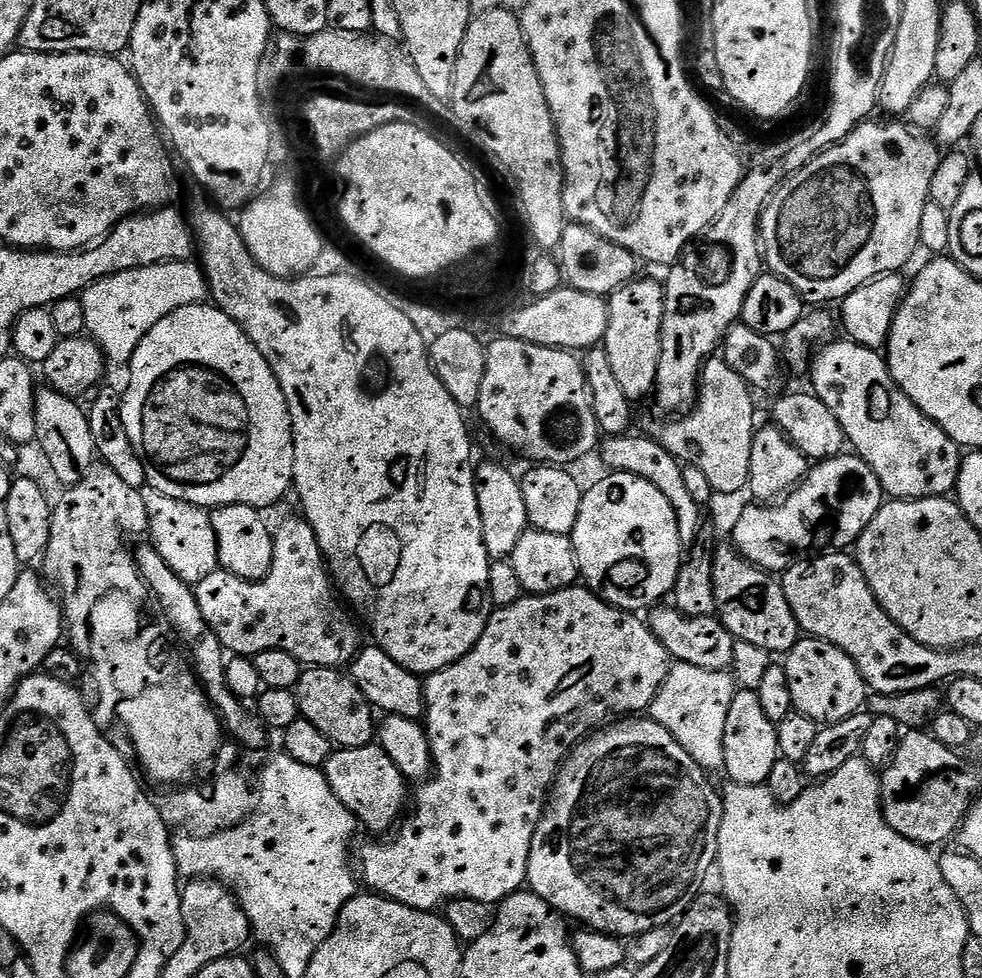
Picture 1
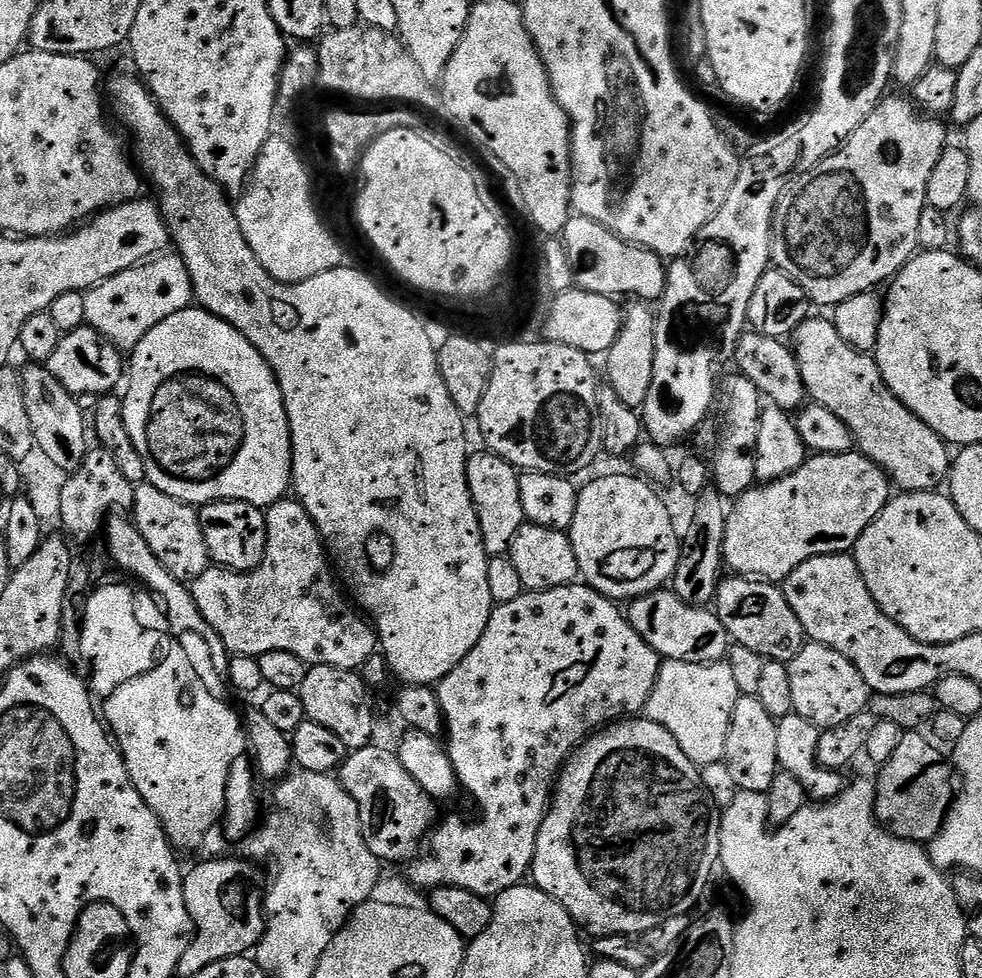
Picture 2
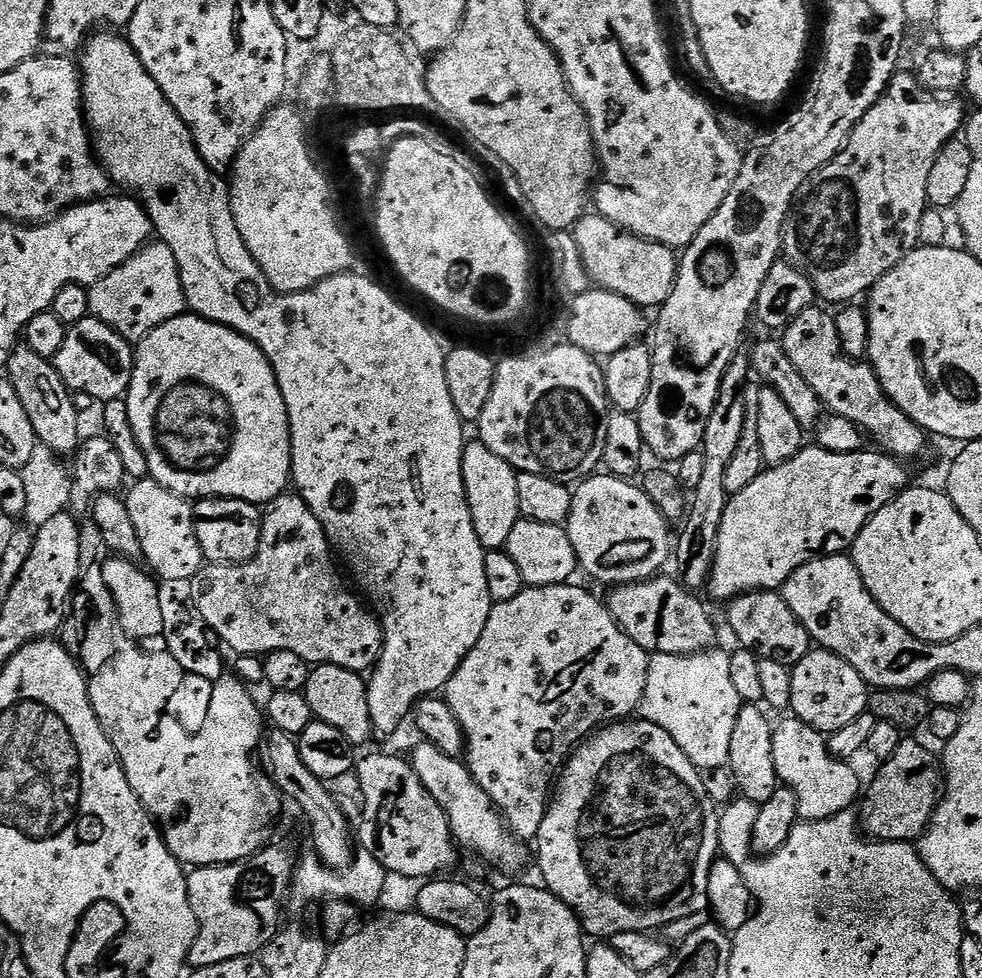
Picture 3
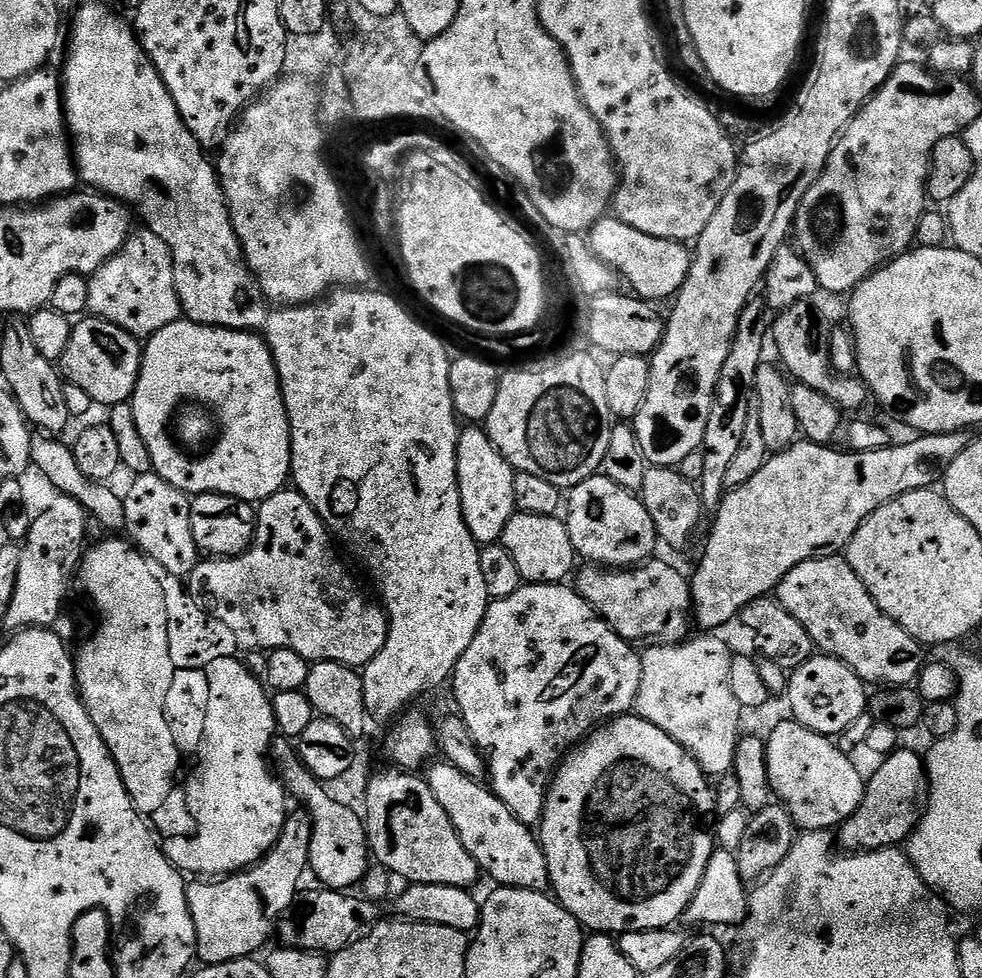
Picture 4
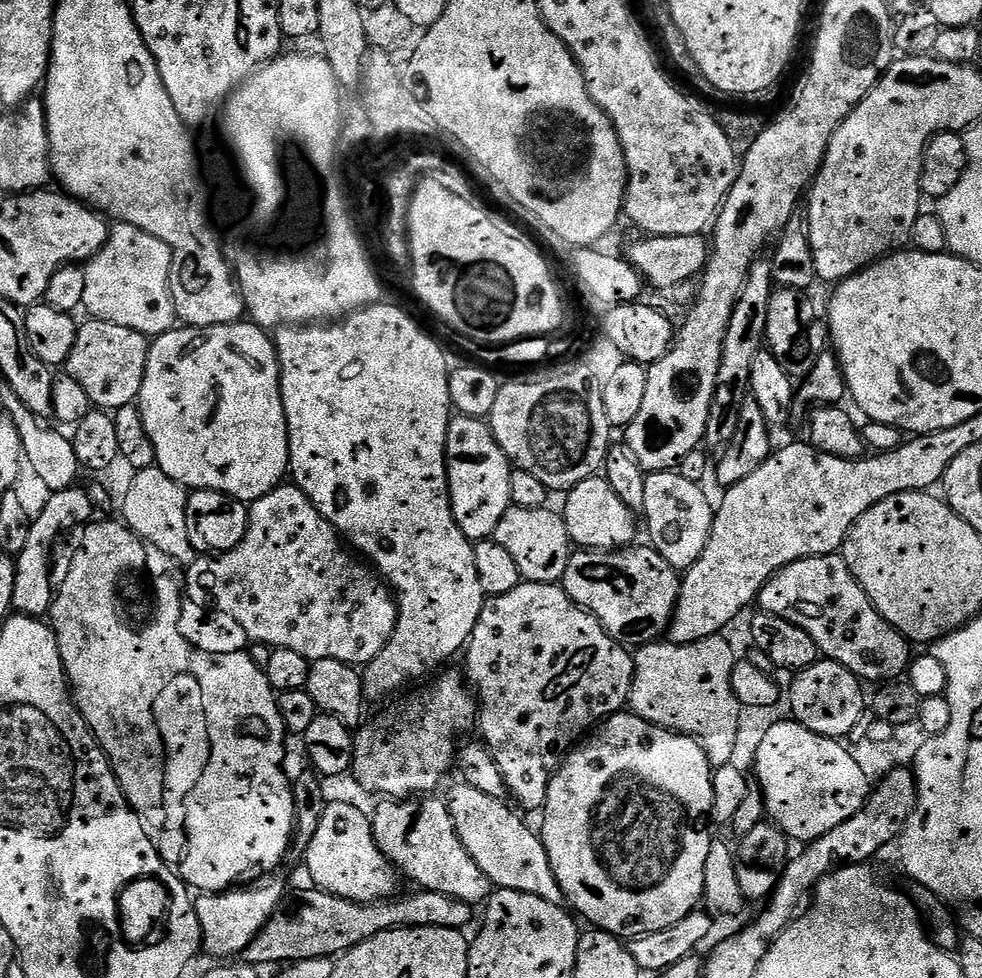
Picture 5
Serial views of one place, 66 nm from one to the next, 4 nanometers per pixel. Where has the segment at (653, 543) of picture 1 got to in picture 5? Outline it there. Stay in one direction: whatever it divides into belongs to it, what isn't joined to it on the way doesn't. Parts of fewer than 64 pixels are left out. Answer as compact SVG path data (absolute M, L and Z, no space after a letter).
M593 478L583 480L567 489L568 501L562 507L562 515L566 522L568 539L573 545L581 549L586 548L606 548L609 550L619 550L629 547L636 536L636 520L631 508L610 490L608 481L603 478Z

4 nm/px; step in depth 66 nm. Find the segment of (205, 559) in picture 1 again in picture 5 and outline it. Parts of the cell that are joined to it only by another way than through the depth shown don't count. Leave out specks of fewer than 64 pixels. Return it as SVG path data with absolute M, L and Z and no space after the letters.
M158 467L136 472L133 477L124 492L123 523L155 551L157 548L162 555L177 560L181 566L191 564L197 559L198 553L194 546L190 546L190 537L186 535L186 506L189 493Z

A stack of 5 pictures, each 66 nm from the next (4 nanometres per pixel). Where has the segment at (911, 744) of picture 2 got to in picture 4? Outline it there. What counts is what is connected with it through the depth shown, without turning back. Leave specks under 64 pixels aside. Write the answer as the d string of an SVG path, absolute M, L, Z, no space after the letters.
M899 747L883 757L867 777L864 797L858 810L854 810L852 817L838 829L839 847L849 853L873 852L879 848L903 845L912 835L922 815L922 801L927 790L928 774L923 755Z

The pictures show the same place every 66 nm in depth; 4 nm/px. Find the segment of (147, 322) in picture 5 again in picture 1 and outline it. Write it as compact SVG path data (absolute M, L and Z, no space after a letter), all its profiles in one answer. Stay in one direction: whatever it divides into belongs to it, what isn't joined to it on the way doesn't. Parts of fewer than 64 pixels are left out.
M186 260L142 266L96 280L84 289L82 299L86 310L86 332L100 345L109 365L131 365L138 342L142 342L142 338L146 338L146 334L150 334L162 318L174 314L174 310L182 306L202 304L209 299L204 269L192 266Z

